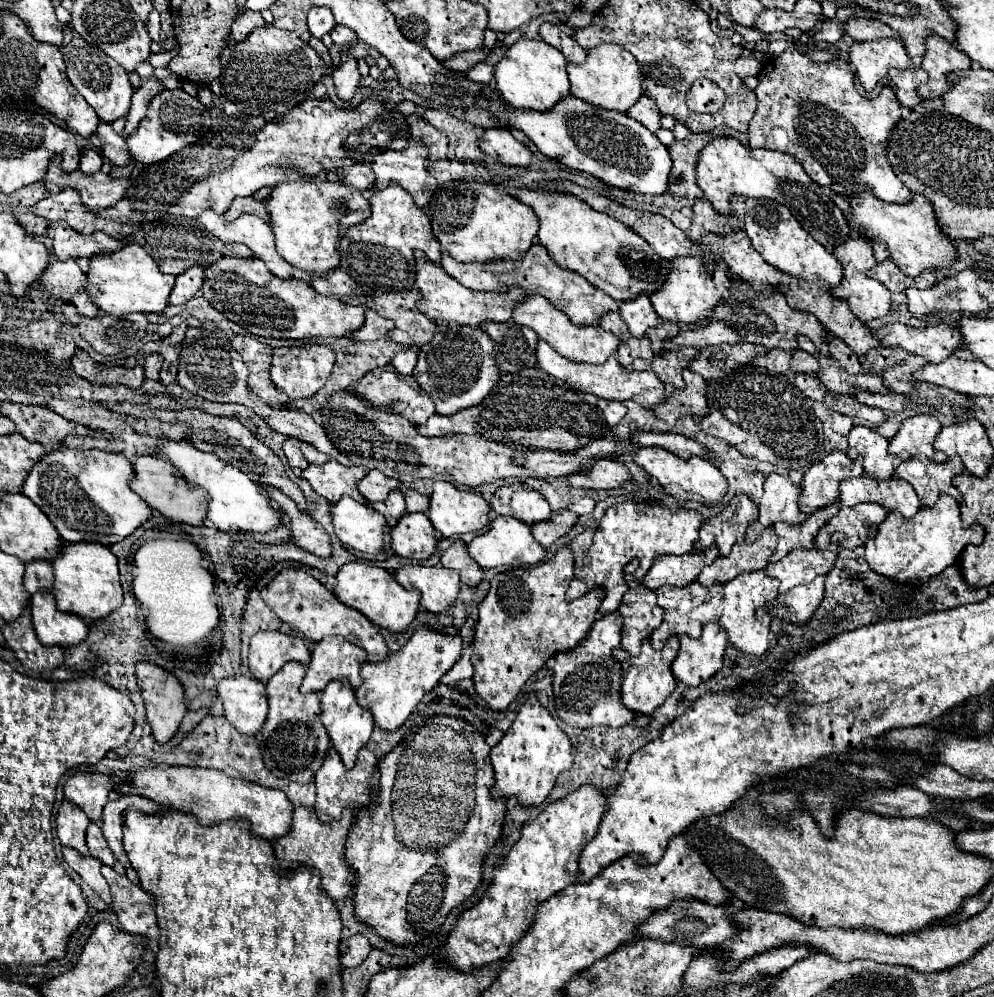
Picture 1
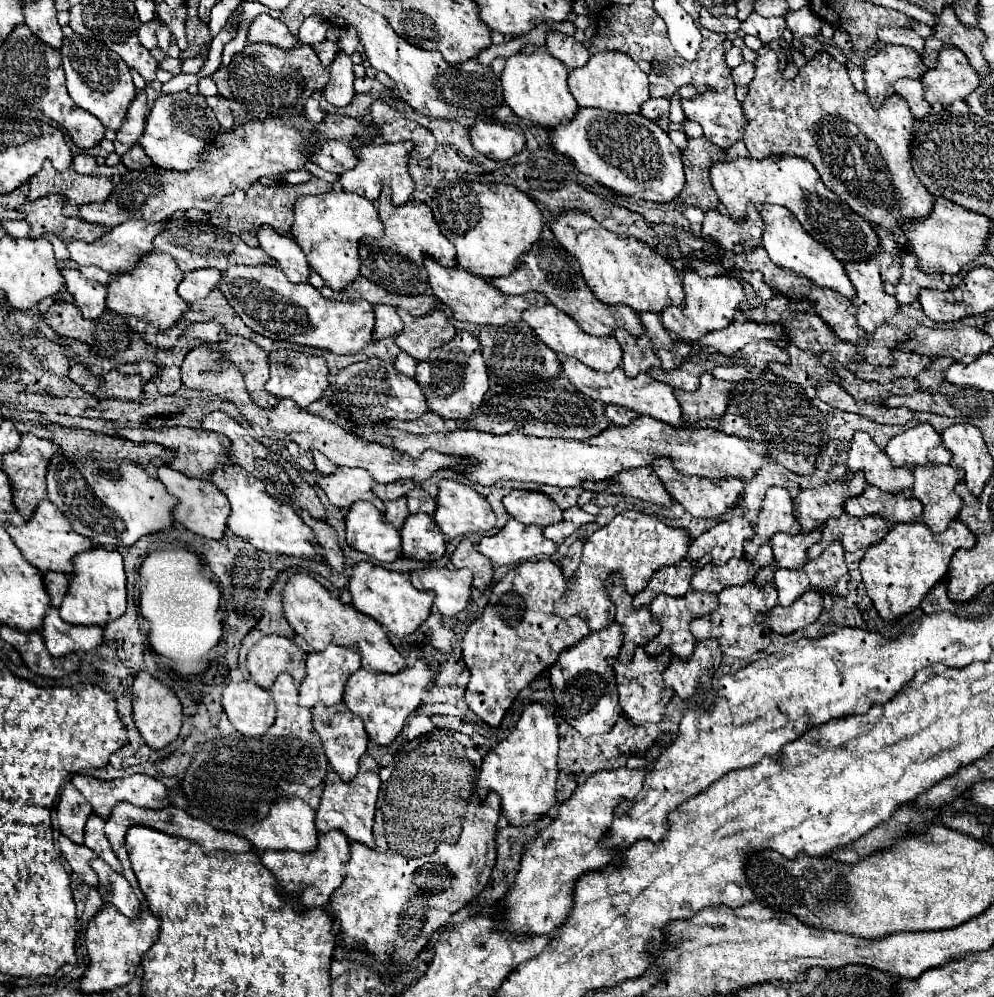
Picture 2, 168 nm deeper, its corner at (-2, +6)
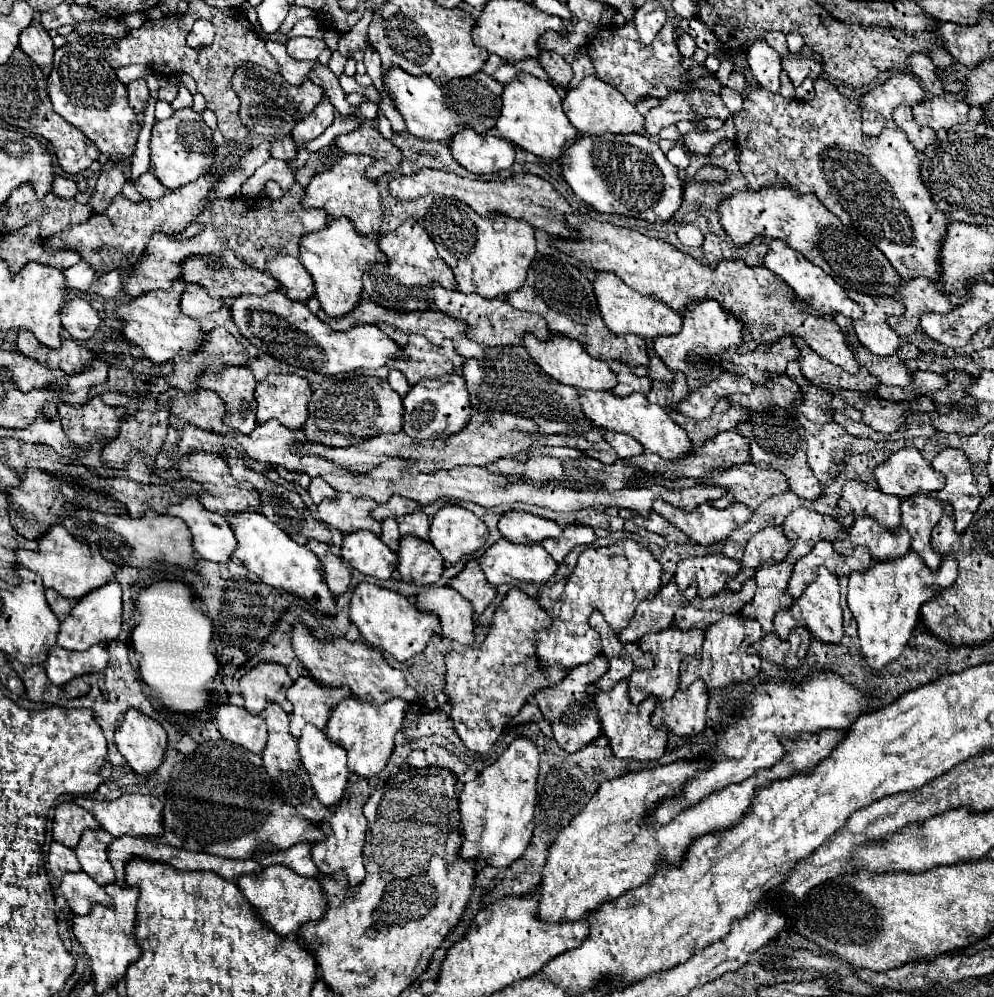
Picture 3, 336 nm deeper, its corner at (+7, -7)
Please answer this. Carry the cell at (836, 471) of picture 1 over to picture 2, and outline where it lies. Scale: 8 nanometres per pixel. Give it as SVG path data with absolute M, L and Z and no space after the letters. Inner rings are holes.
M850 474L842 482L826 482L818 488L800 490L794 506L802 532L806 534L820 528L828 518L838 518L844 512L844 500L862 494L864 486L866 480L862 474Z

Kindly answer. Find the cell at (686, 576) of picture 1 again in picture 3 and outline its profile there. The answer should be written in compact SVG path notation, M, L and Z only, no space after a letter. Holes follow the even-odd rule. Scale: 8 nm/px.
M675 581L661 587L659 593L655 595L655 599L643 601L637 607L635 617L631 619L629 627L625 627L619 635L621 643L639 643L641 635L669 629L671 623L673 623L675 609L681 603L687 603L689 599L695 599L695 595L697 595L697 591L693 587L689 587L685 593L681 593L677 589Z

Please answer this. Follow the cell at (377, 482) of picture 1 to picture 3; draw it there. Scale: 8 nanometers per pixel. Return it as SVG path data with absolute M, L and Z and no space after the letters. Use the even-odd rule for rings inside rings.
M393 495L385 505L379 505L371 515L373 519L377 521L383 521L387 517L403 517L403 515L409 515L413 511L419 509L419 503L413 503L405 497L399 497L399 495Z

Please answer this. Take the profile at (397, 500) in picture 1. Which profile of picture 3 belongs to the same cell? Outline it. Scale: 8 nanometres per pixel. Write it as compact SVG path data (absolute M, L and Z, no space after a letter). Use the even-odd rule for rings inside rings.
M385 519L385 521L381 521L381 525L383 525L383 533L381 533L383 543L385 543L391 551L399 551L401 533L399 533L399 529L397 529L397 521L395 521L395 519Z

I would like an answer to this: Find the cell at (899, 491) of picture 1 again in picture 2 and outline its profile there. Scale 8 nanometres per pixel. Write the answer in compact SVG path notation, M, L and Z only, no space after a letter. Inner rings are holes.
M866 486L864 494L848 498L844 506L848 516L866 516L880 514L890 522L912 522L922 514L922 504L916 498L908 498L904 494L886 494L876 486Z

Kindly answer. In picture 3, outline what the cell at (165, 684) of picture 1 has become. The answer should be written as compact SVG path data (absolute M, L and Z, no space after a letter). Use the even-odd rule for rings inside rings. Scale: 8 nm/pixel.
M129 709L121 727L115 731L115 745L137 775L149 775L163 761L167 735L157 721L139 709Z

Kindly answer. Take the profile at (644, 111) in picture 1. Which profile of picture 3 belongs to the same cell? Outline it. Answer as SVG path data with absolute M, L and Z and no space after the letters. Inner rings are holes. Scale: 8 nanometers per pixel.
M689 91L689 93L671 93L661 99L661 103L645 115L645 129L651 135L657 135L663 127L679 121L699 121L705 117L717 117L725 121L729 109L721 103L721 97L711 91Z

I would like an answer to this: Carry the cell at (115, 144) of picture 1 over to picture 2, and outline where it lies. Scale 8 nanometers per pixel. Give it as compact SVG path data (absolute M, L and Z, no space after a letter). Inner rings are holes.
M132 146L124 156L122 156L122 164L130 170L142 170L146 166L150 166L150 158L144 154L142 146Z

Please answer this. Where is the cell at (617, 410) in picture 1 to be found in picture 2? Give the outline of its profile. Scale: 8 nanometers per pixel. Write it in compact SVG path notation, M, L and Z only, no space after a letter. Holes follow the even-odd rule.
M608 404L608 406L606 406L606 418L608 418L610 422L614 422L614 424L628 424L628 422L632 422L634 418L638 418L638 414L634 414L634 410L626 410L626 408Z

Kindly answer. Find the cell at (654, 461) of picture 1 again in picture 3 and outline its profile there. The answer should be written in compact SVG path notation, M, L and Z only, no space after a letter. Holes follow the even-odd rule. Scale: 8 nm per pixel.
M661 499L653 503L653 511L663 515L677 529L681 529L691 541L705 545L705 547L723 543L735 529L739 529L753 515L753 511L745 507L743 503L731 505L727 509L715 509L713 505L705 503L697 507L697 511L685 513L677 507L671 507L669 503ZM739 509L741 509L741 515L739 515Z

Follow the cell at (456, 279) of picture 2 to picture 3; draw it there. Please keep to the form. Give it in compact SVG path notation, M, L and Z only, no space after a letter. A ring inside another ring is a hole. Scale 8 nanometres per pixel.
M433 285L435 291L435 309L443 311L445 315L463 319L469 325L467 337L479 343L481 347L497 347L497 345L519 345L523 341L525 333L533 333L539 341L547 341L551 337L545 319L541 319L535 313L525 313L515 307L511 307L505 299L485 299L477 293L461 293L461 291L449 291L441 285Z

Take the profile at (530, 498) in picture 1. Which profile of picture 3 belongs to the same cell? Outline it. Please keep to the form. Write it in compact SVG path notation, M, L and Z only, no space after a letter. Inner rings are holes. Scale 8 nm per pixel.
M507 511L499 519L499 531L511 543L541 543L543 539L557 539L563 529L533 513Z

